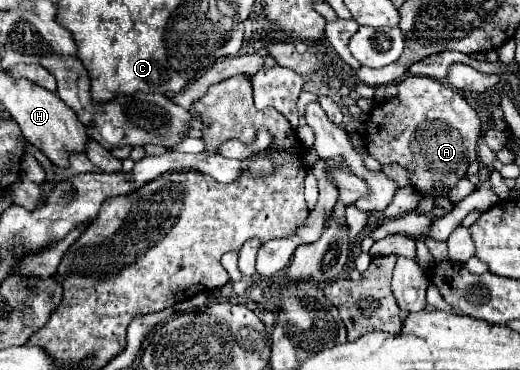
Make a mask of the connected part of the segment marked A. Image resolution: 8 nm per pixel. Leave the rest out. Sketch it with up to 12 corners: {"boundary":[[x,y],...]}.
{"boundary":[[407,76],[365,148],[413,188],[453,188],[481,120],[451,86]]}

